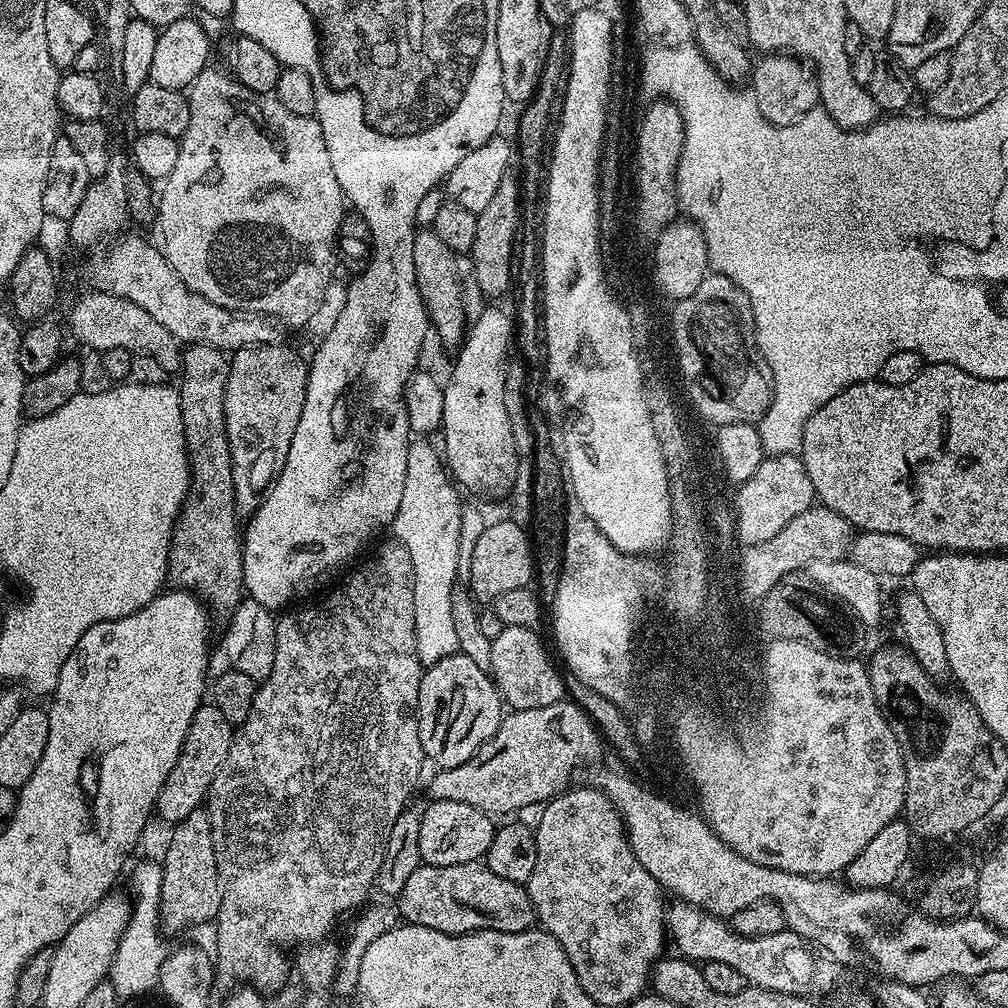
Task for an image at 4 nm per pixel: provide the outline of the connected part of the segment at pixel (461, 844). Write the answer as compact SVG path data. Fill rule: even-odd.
M432 800L429 805L428 809L420 812L420 825L418 826L418 850L423 863L434 866L475 864L488 853L488 847L497 829L497 825L492 824L493 817L489 813L478 810L474 806L466 806L466 802Z

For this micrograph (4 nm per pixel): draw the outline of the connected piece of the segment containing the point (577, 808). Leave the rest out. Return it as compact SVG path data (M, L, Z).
M576 788L565 790L559 796L552 797L547 801L545 814L542 822L535 830L536 849L538 850L538 862L534 862L534 874L530 874L527 882L528 897L536 911L536 919L539 927L545 932L549 932L557 942L566 950L566 958L570 958L570 966L574 966L574 974L578 974L578 982L586 994L597 1006L604 1004L624 1004L631 1005L633 1000L640 999L645 995L650 984L652 969L656 967L657 960L665 955L664 940L666 944L666 903L664 904L665 893L652 875L638 862L638 858L632 853L632 848L628 845L628 833L626 825L616 807L603 791L596 788Z

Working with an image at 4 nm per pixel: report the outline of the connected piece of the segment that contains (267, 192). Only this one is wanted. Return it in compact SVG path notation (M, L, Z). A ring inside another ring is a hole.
M215 66L203 68L197 74L196 79L190 85L190 91L187 93L188 105L190 106L190 126L186 126L184 135L179 137L180 149L178 150L178 166L174 166L174 170L170 170L170 174L162 182L161 190L158 192L158 207L154 212L154 223L151 225L156 248L162 254L162 258L166 258L166 262L178 274L178 278L182 278L182 282L186 282L186 286L191 292L202 294L202 298L206 298L210 302L214 302L223 308L239 310L241 312L255 312L261 316L271 316L277 321L288 324L304 324L316 311L320 308L320 303L324 300L324 295L328 292L328 283L332 280L332 267L338 261L338 237L341 235L340 223L344 220L344 208L346 209L346 201L344 192L338 186L338 178L334 178L334 166L330 166L330 150L326 150L326 138L322 138L322 126L316 121L315 116L299 116L298 114L290 114L290 110L286 110L286 106L282 106L275 98L275 95L255 92L246 86L239 84L231 75L219 72Z

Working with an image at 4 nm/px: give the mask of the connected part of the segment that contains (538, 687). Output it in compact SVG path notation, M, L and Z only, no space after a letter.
M506 626L497 636L491 637L490 675L497 692L500 693L501 701L509 709L534 710L565 699L566 692L563 682L560 681L560 672L552 665L543 642L535 636L536 634L530 628Z

